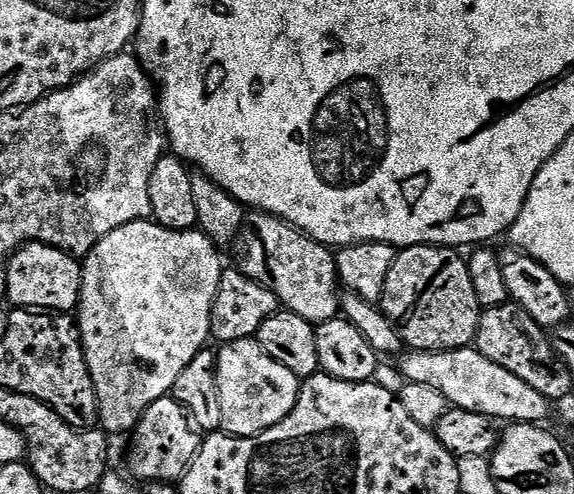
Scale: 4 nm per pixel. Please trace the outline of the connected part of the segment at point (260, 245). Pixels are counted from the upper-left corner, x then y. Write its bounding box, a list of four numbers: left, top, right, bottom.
[240,210,340,326]

